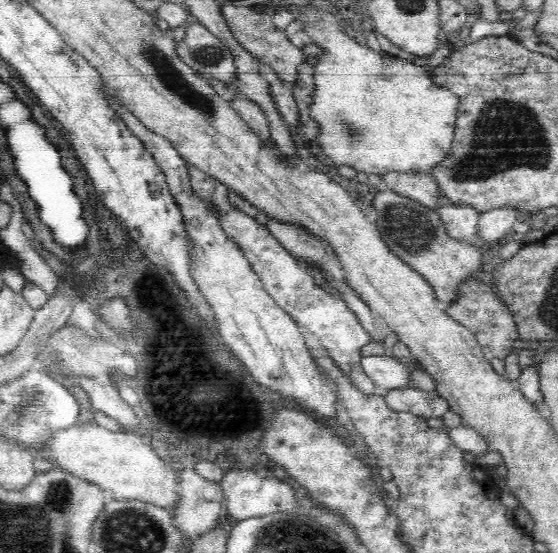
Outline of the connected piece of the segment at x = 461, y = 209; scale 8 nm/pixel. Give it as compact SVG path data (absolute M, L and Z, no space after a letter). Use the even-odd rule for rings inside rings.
M443 201L440 218L454 239L475 241L478 237L478 220L481 212L469 204Z

